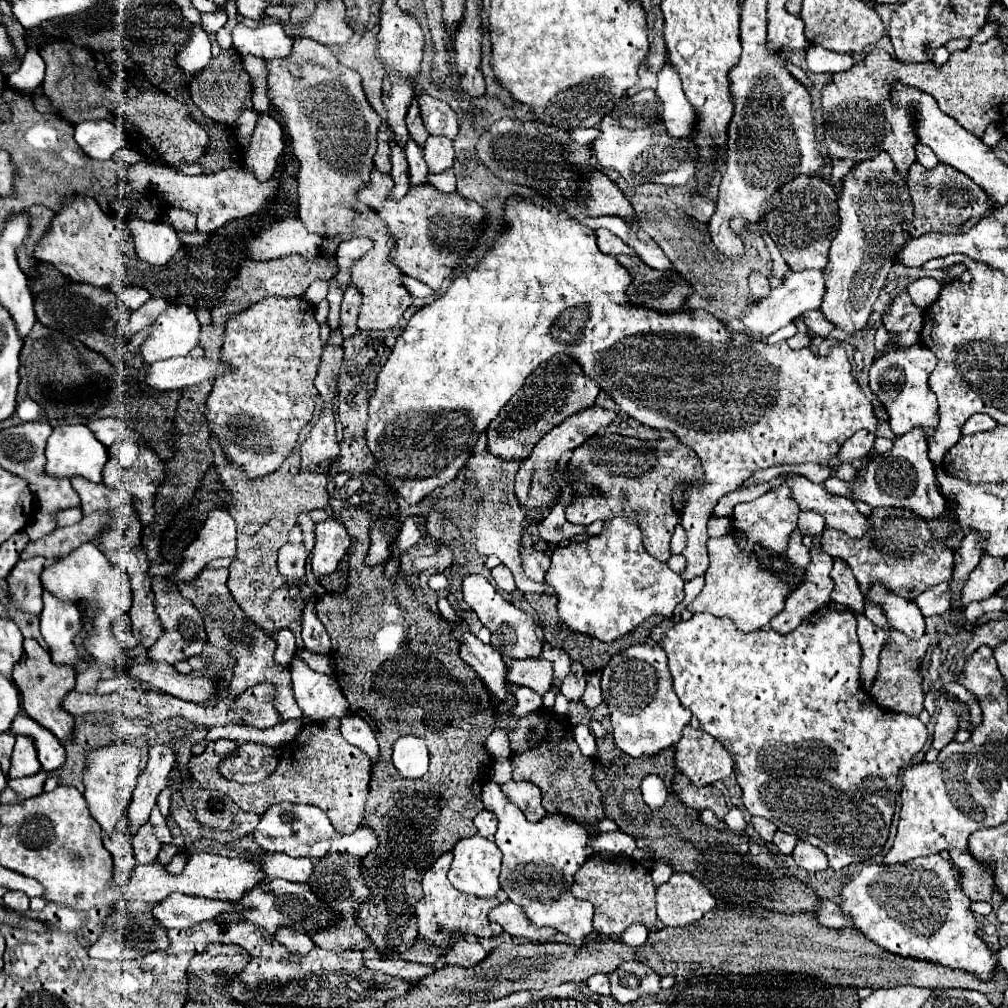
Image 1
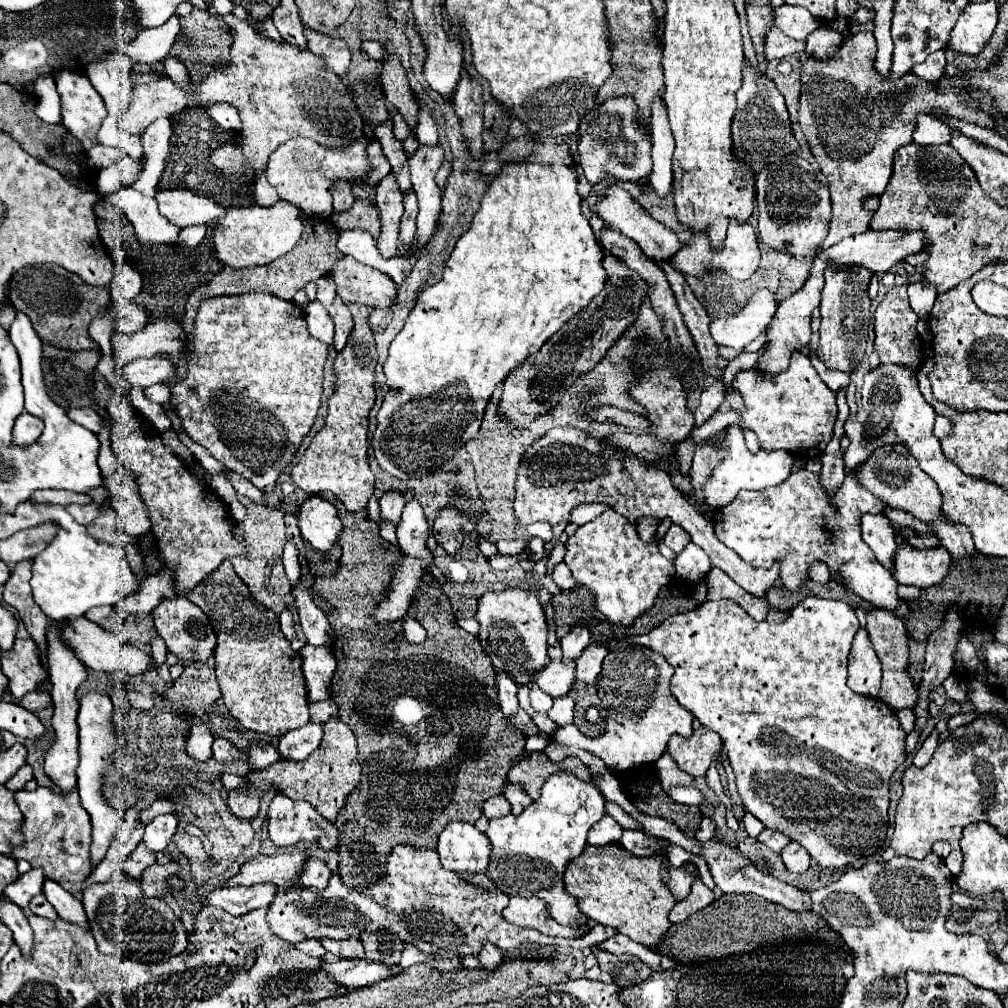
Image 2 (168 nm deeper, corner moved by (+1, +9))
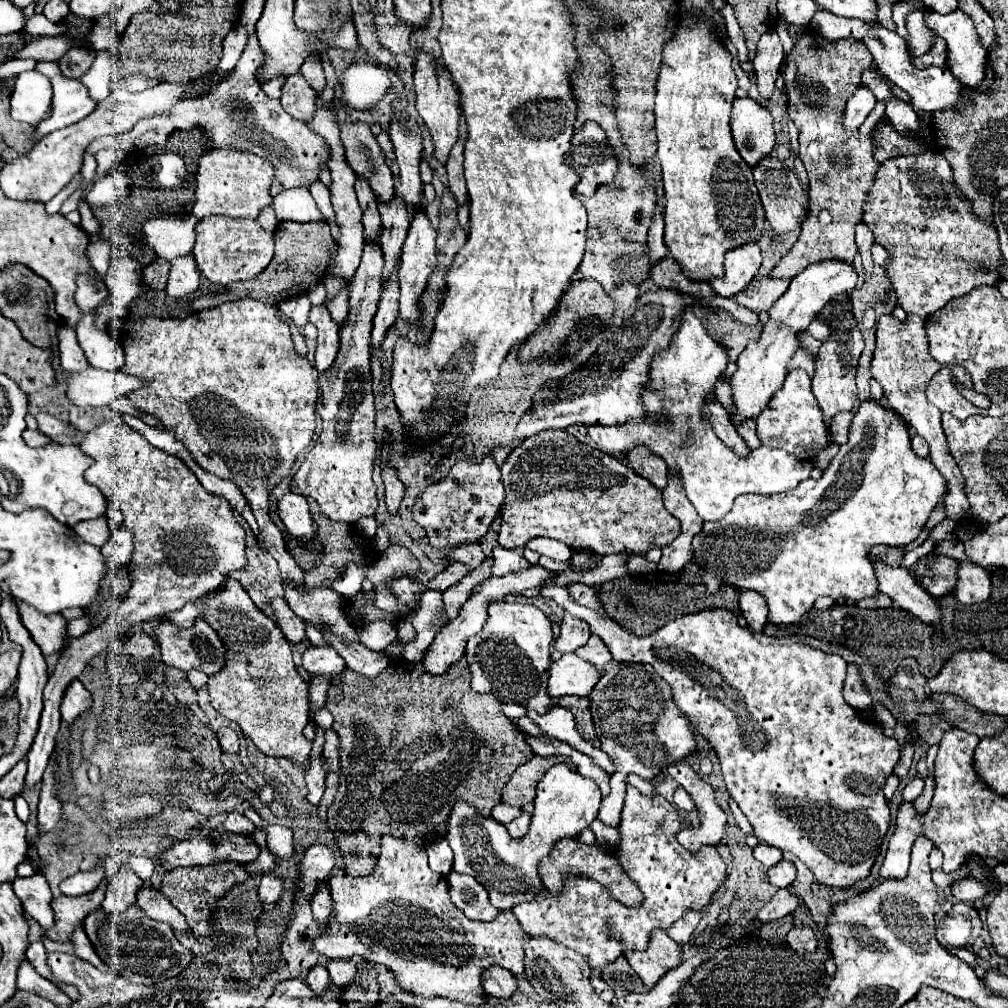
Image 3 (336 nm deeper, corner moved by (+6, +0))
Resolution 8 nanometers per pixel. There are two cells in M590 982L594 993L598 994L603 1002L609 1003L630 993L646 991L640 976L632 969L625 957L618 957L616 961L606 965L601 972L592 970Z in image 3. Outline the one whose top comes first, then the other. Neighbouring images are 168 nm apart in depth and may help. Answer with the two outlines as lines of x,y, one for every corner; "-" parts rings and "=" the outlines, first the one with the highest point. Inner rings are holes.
618,957
616,961
606,965
600,976
612,988
616,998
646,991
640,976
632,969
625,957
=
592,970
590,982
592,984
592,988
594,989
594,993
598,994
603,1002
611,1003
611,1000
616,998
612,988
610,988
610,986
602,980
600,972

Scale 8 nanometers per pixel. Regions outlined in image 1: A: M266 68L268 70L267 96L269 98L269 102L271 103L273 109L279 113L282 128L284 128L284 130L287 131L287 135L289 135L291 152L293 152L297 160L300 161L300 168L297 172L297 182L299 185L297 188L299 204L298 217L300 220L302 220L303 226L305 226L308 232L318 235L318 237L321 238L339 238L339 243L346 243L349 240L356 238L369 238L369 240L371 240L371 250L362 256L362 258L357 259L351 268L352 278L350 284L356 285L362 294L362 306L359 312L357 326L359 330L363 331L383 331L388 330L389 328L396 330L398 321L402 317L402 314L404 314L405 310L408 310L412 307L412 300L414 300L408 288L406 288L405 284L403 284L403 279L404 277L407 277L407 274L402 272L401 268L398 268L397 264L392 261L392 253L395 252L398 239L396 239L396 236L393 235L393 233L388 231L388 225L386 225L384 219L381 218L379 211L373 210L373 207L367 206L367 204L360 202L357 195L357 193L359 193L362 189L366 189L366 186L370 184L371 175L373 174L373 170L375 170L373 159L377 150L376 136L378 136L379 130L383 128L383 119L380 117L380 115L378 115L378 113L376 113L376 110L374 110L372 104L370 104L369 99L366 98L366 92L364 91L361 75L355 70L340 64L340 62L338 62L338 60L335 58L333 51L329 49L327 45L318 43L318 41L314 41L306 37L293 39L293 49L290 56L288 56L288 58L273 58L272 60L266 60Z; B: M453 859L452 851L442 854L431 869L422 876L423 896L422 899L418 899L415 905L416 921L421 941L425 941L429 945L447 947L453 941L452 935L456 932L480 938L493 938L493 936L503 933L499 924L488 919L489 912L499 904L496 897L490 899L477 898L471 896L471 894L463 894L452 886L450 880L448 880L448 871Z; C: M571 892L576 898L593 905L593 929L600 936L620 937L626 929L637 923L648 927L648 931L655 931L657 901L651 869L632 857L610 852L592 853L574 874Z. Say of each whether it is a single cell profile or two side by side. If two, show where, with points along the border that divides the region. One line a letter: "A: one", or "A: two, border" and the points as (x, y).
A: one
B: one
C: one

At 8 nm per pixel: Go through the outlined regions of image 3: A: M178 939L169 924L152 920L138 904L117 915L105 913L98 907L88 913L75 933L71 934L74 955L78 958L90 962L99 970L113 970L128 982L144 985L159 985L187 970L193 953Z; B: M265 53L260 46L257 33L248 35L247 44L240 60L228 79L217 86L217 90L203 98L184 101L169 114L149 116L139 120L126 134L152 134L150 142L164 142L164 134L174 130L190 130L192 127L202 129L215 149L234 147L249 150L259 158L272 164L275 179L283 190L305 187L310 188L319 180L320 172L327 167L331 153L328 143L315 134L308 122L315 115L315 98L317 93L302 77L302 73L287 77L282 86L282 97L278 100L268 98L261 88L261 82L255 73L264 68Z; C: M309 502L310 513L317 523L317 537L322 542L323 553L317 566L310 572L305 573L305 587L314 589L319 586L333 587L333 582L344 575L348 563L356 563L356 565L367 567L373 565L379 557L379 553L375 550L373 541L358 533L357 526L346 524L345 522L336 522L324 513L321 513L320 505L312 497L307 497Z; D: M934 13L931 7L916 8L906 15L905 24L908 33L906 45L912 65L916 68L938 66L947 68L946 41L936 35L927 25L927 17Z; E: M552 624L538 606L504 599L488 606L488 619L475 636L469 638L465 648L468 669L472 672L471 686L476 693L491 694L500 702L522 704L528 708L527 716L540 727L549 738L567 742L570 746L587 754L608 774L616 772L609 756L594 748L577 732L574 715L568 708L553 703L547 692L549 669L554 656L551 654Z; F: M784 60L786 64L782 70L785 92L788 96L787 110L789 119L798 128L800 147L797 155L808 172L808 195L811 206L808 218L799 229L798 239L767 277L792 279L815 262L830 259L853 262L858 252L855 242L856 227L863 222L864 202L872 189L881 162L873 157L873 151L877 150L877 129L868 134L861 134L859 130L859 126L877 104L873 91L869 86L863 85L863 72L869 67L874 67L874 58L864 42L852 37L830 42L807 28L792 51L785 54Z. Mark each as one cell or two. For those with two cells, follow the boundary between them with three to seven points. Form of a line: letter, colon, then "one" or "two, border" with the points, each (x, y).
A: two, border (82, 923), (83, 930), (94, 951), (112, 969)
B: two, border (280, 99), (281, 107), (285, 111), (294, 118), (307, 123)
C: one
D: two, border (939, 37), (925, 54), (912, 59)
E: two, border (553, 703), (544, 713), (538, 713), (535, 710), (529, 711)
F: two, border (862, 85), (851, 94), (845, 103), (843, 111), (844, 126), (850, 131), (858, 129)

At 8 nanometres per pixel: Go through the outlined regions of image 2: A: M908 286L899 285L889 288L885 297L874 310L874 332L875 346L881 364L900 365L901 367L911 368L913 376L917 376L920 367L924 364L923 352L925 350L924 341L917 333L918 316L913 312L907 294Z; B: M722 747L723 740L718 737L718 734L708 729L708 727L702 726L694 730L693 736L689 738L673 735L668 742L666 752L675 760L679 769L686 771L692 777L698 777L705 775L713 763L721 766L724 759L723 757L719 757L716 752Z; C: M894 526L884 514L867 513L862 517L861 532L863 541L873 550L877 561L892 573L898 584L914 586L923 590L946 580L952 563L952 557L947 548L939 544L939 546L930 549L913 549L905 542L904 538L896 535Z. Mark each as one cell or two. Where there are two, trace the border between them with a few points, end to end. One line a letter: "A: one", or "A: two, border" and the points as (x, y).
A: one
B: one
C: two, border (896, 535), (894, 537), (896, 550), (892, 573)

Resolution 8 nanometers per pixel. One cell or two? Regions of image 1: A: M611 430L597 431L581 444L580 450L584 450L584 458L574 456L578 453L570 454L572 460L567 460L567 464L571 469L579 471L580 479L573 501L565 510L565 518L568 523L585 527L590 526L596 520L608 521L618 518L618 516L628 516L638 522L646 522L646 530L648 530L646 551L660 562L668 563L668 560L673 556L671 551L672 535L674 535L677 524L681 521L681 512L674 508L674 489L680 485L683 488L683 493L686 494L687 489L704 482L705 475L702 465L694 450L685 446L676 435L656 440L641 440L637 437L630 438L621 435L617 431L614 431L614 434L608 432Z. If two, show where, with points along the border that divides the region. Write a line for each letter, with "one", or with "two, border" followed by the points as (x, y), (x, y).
A: one

